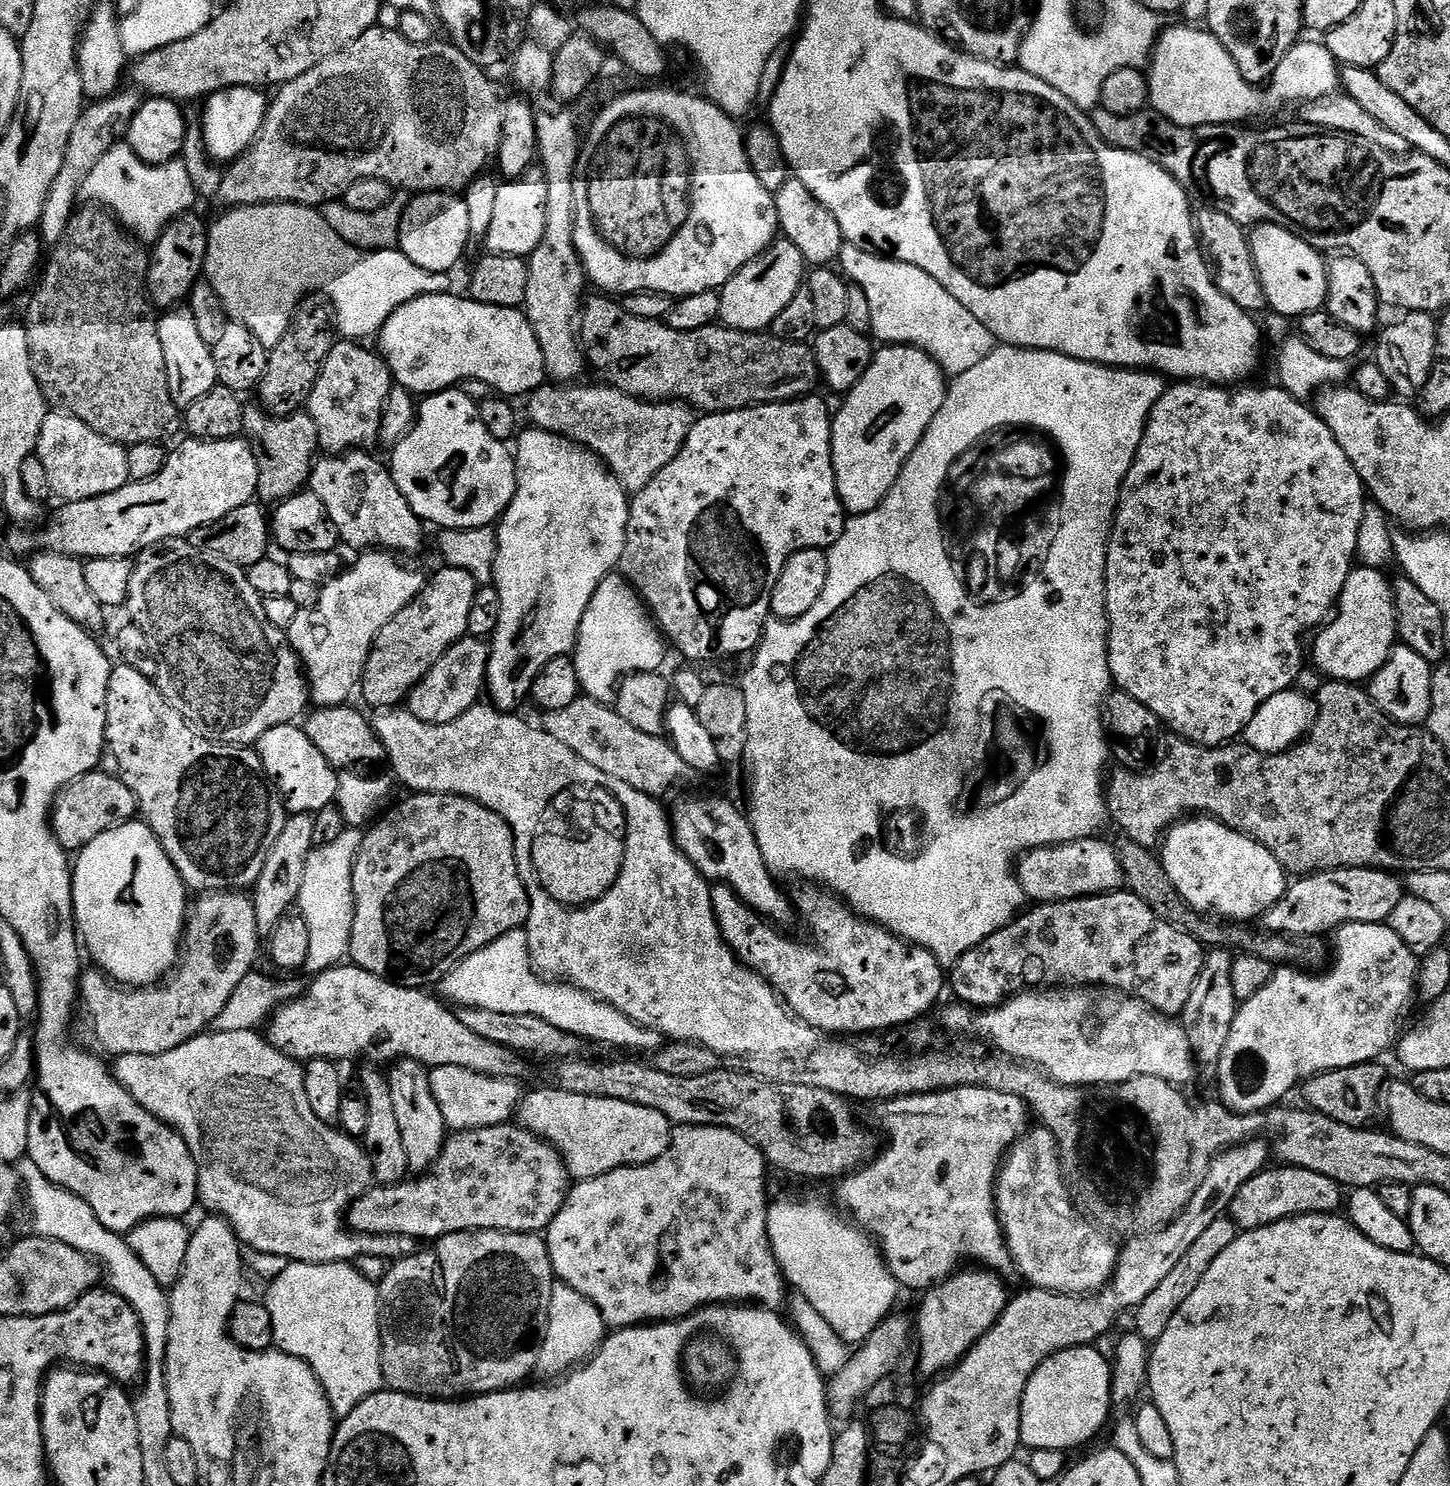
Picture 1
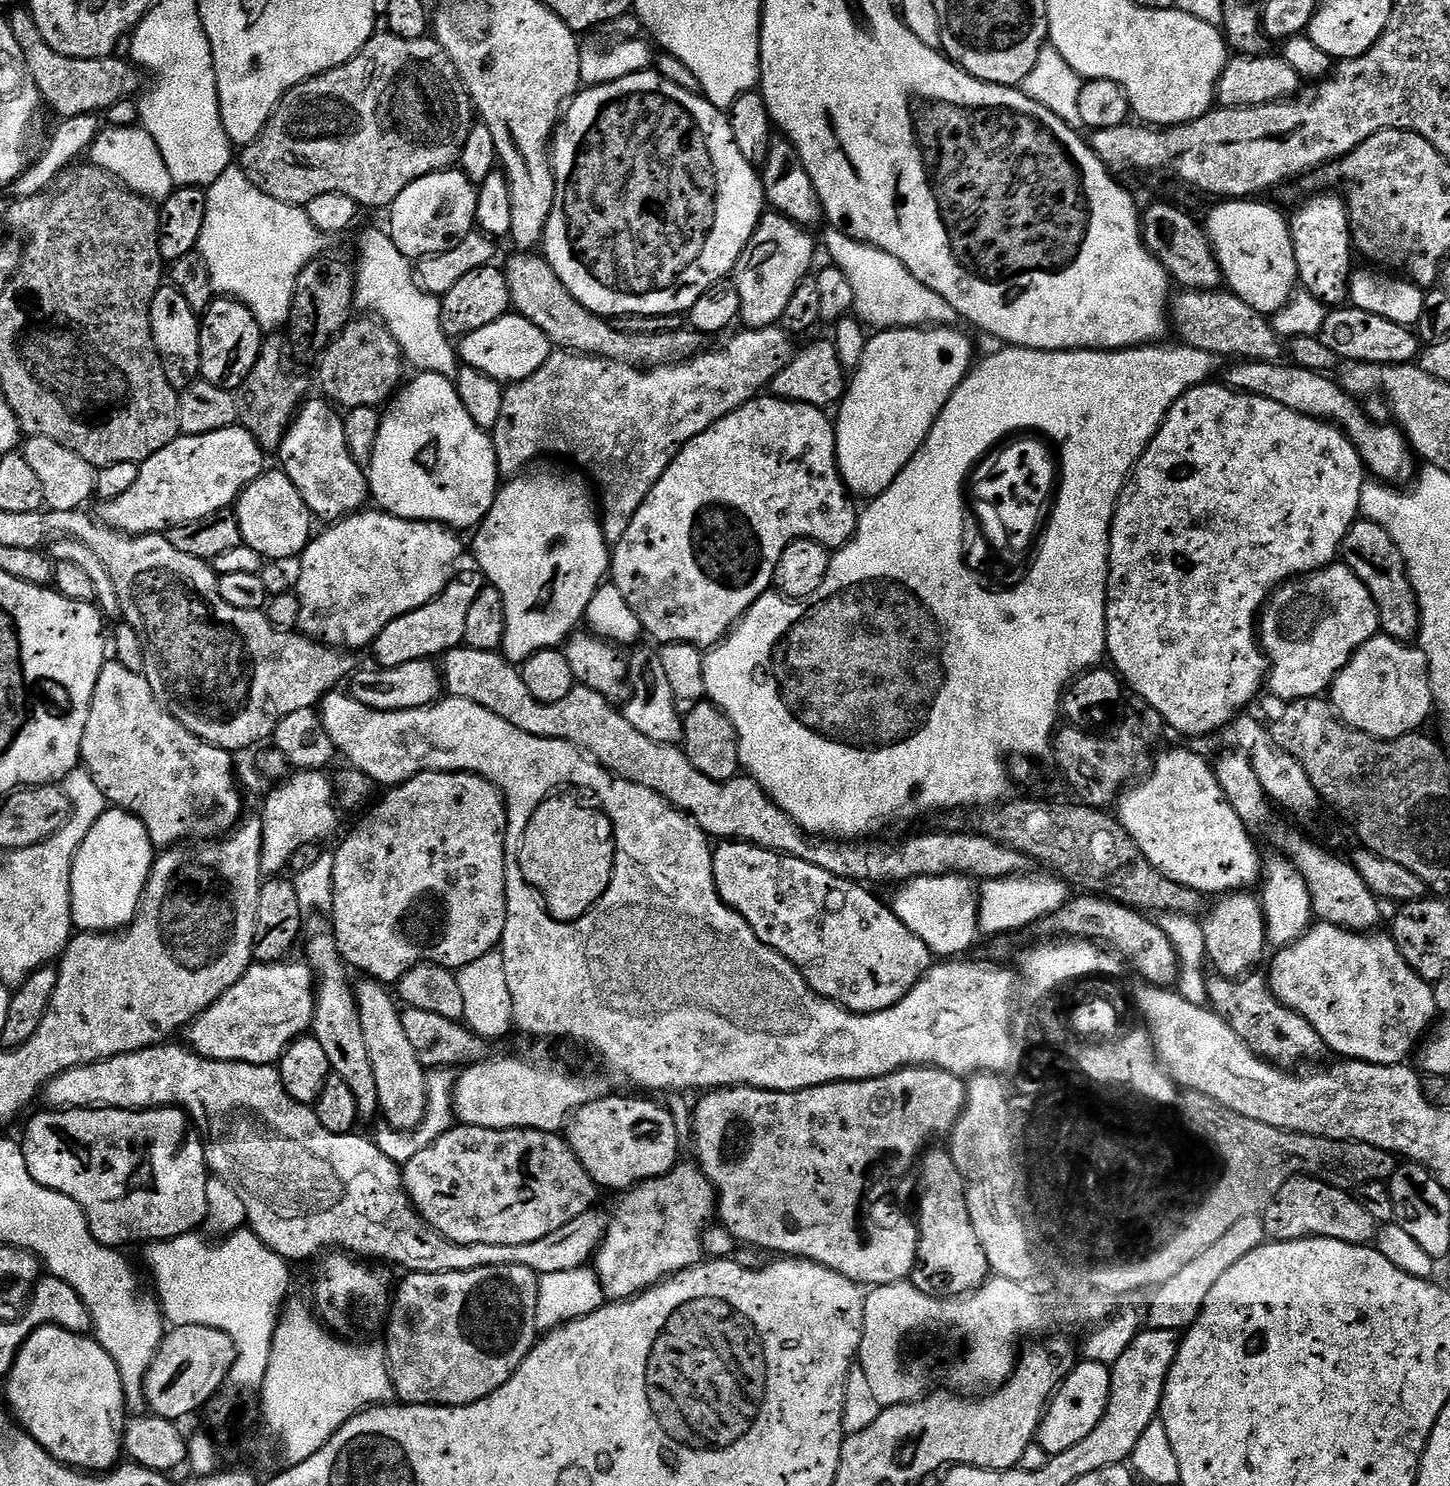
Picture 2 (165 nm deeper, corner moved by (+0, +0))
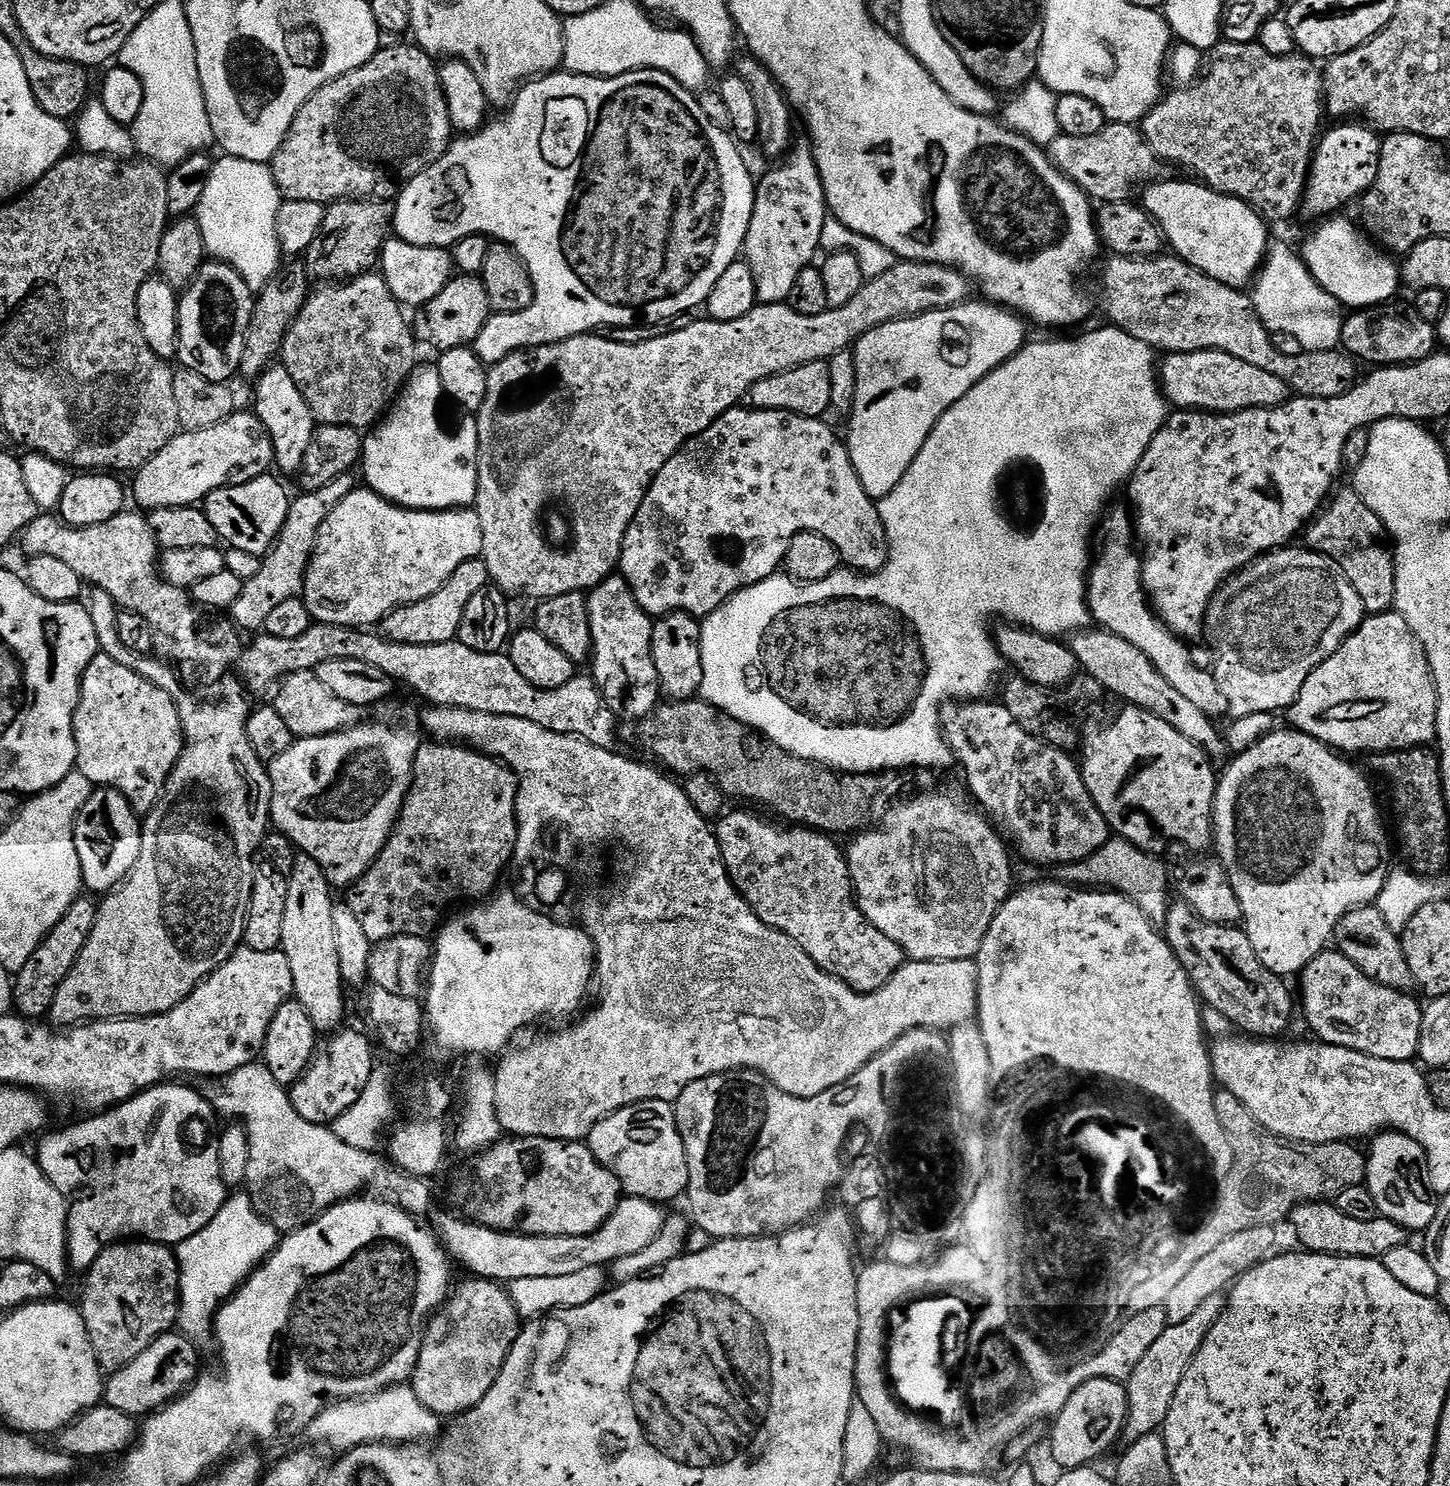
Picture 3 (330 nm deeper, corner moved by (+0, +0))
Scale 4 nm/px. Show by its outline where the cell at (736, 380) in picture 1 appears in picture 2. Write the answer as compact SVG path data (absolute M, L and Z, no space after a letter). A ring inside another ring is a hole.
M516 250L513 253L508 264L503 265L506 282L510 282L512 308L520 311L517 313L523 319L538 326L538 330L542 330L557 349L579 352L582 356L600 356L604 360L645 369L690 360L705 347L705 337L695 330L658 334L620 332L611 319L586 310L586 306L582 306L582 302L578 302L578 298L570 294L566 286L562 286L558 274L554 274L543 255L533 254L528 250Z

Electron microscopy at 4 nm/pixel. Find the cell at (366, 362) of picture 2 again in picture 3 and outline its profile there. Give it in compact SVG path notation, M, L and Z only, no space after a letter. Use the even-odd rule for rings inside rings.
M380 274L328 282L309 295L298 318L294 318L284 336L282 366L290 378L294 378L294 386L302 390L302 398L306 398L313 416L320 424L368 430L381 423L418 363L418 341L410 327L409 317L407 320L404 315L405 309L394 298L394 294L390 294L390 286L386 286Z

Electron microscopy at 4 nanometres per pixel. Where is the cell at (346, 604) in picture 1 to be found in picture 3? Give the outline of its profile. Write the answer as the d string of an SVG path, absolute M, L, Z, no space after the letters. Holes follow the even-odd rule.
M358 486L334 506L320 527L320 539L316 541L308 573L304 575L302 599L317 624L368 630L379 625L396 608L422 602L422 598L430 598L434 590L442 590L450 574L454 574L462 562L477 559L481 550L482 522L471 507L443 512L402 508L371 488Z

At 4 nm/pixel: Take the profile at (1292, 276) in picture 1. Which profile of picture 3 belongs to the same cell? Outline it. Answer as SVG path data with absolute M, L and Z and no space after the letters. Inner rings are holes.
M1191 179L1163 180L1143 189L1142 207L1158 222L1167 247L1210 278L1231 288L1247 289L1255 281L1270 247L1269 225L1264 217L1245 200L1215 192L1206 184Z

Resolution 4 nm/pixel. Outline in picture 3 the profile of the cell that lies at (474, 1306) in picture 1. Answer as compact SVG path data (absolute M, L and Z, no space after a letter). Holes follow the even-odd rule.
M468 1278L468 1281L461 1286L460 1289L453 1291L445 1300L443 1306L428 1321L427 1328L424 1329L424 1341L422 1342L422 1350L418 1354L418 1362L416 1369L413 1370L410 1377L410 1386L414 1390L414 1394L418 1394L418 1402L422 1402L422 1406L426 1406L426 1410L430 1410L434 1415L441 1418L455 1418L462 1412L468 1412L472 1408L478 1406L478 1402L482 1402L482 1398L486 1398L486 1394L490 1394L490 1386L494 1386L494 1382L498 1378L498 1374L502 1374L502 1366L506 1362L506 1358L510 1354L510 1350L514 1346L514 1342L518 1338L522 1321L518 1310L514 1306L514 1302L508 1297L507 1287L501 1286L494 1280L481 1280L479 1278Z

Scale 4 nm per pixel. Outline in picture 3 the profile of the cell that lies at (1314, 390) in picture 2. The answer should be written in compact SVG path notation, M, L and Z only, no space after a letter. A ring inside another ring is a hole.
M1174 352L1163 357L1158 373L1164 397L1176 410L1223 414L1251 408L1280 408L1290 398L1290 390L1278 374L1270 374L1225 352Z

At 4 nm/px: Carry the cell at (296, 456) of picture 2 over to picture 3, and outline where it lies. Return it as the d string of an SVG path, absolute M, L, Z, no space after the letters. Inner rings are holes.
M273 366L260 375L255 381L256 408L254 414L266 426L272 439L272 455L275 467L284 472L299 473L305 467L306 457L314 443L318 421L313 416L306 398L302 398L302 390L294 386L294 378L283 366Z

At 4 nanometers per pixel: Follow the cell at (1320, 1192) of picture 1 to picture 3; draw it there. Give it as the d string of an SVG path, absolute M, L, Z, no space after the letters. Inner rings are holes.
M1312 1200L1308 1204L1297 1204L1292 1211L1290 1225L1300 1239L1299 1247L1310 1252L1320 1252L1324 1256L1353 1256L1379 1260L1390 1250L1398 1250L1409 1243L1409 1229L1398 1222L1387 1220L1382 1215L1370 1218L1370 1222L1361 1222L1342 1214L1335 1203Z

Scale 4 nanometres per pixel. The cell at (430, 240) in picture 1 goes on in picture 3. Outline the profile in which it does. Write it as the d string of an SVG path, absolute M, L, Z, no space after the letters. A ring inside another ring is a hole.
M641 68L638 72L627 72L621 76L609 76L605 78L603 76L577 76L574 72L557 70L549 75L530 80L527 84L523 85L520 91L516 93L510 107L507 109L506 115L508 117L500 114L497 120L496 117L489 119L488 123L479 132L464 134L459 138L453 139L452 143L448 146L448 153L442 158L438 158L438 162L434 162L425 172L415 176L394 200L396 205L394 232L399 239L410 242L414 246L451 249L452 245L459 242L459 240L465 240L468 236L487 236L493 241L508 244L514 248L518 255L520 255L521 260L523 260L524 265L528 267L528 273L532 279L532 304L526 306L526 310L515 312L514 314L493 314L489 316L486 326L482 330L482 334L478 334L474 347L485 365L491 366L502 362L502 358L506 358L515 352L522 352L525 348L546 346L554 342L562 342L571 336L592 334L597 330L635 328L641 324L659 324L661 320L673 320L678 314L699 309L699 304L701 307L707 301L710 290L714 290L714 282L718 282L718 278L722 278L723 272L743 253L744 239L748 233L750 218L754 210L754 198L756 197L754 176L752 180L747 166L744 165L743 158L740 157L739 150L741 151L741 149L738 147L737 141L729 133L724 132L718 126L714 126L714 122L710 122L710 118L706 118L706 113L702 110L699 99L691 91L685 89L678 81L675 81L674 78L670 78L670 74L659 72L653 68Z

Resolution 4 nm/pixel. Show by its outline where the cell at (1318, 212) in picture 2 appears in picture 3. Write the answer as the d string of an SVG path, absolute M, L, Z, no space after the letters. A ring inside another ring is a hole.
M1340 122L1337 128L1332 128L1321 135L1317 145L1316 154L1312 157L1312 166L1308 170L1308 185L1304 187L1304 202L1302 216L1308 220L1323 221L1337 215L1339 208L1347 206L1351 200L1359 201L1364 193L1369 192L1372 183L1380 179L1380 150L1381 137L1375 128L1364 122Z

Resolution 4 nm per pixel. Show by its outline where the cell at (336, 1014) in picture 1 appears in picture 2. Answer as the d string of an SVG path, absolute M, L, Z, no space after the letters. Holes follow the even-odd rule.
M307 962L288 963L253 963L252 967L246 970L244 977L234 982L234 986L230 986L230 990L226 990L226 994L222 994L222 998L214 1002L214 1006L207 1008L199 1018L188 1025L186 1029L187 1047L211 1060L275 1065L284 1057L285 1050L311 1029L312 1019L316 1014L317 982L312 965Z

